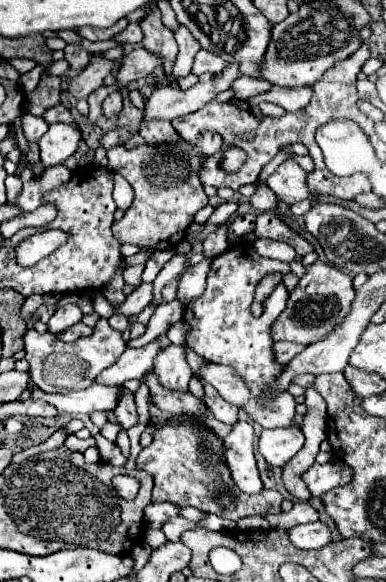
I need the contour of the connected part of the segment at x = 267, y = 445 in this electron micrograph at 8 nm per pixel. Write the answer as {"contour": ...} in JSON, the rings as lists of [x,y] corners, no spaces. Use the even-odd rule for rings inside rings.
{"contour":[[[298,426],[262,430],[258,448],[270,466],[284,466],[292,460],[304,446],[304,434]]]}

